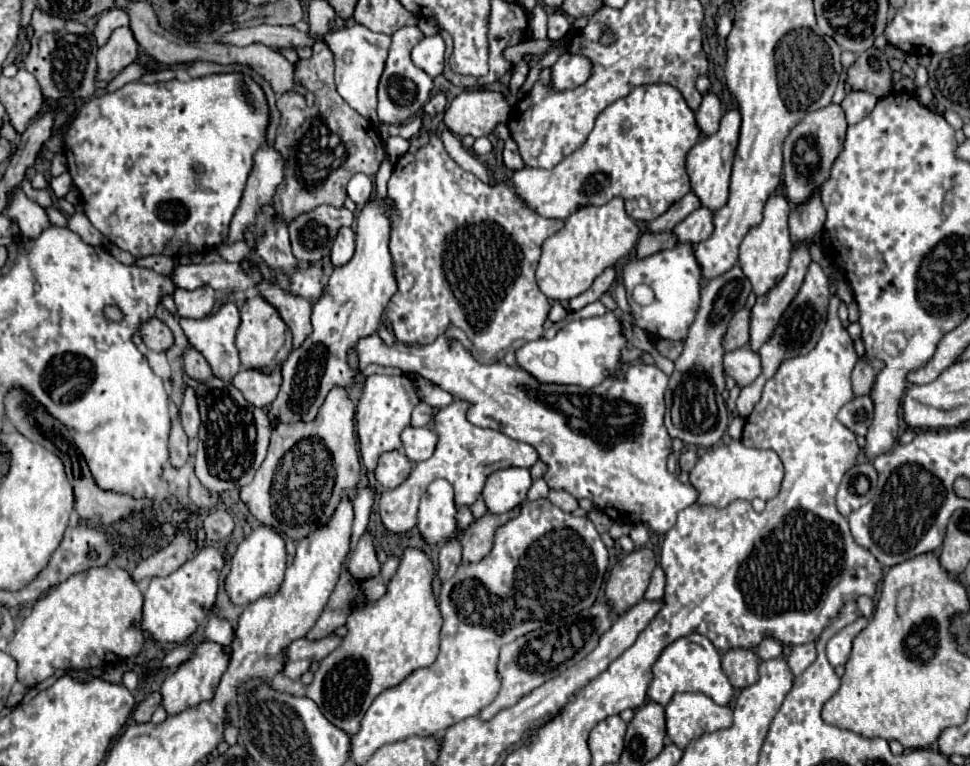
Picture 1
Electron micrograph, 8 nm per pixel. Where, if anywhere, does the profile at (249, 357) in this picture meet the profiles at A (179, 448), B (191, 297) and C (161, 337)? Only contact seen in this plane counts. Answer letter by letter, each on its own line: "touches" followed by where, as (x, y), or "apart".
A: apart
B: apart
C: apart

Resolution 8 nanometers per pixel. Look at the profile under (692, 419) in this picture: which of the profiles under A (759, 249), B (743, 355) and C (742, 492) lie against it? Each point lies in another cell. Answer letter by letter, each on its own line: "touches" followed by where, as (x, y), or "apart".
A: touches (745, 276)
B: touches (722, 365)
C: touches (713, 446)

